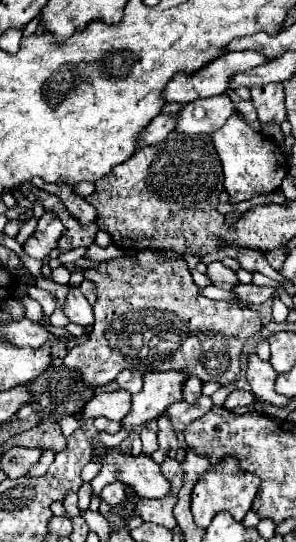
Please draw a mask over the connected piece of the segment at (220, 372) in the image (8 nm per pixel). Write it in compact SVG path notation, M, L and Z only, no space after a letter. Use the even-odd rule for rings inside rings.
M139 251L139 265L133 267L133 259L119 259L103 263L97 269L83 271L86 279L97 285L97 301L93 305L95 325L89 341L75 345L63 359L63 365L79 371L87 387L103 387L115 377L129 369L139 375L151 371L181 371L185 375L195 375L203 383L215 381L219 385L231 385L241 377L241 353L243 345L255 337L261 327L261 315L253 309L239 309L225 301L213 301L201 295L201 287L195 285L189 267L183 259L163 261L159 251Z

